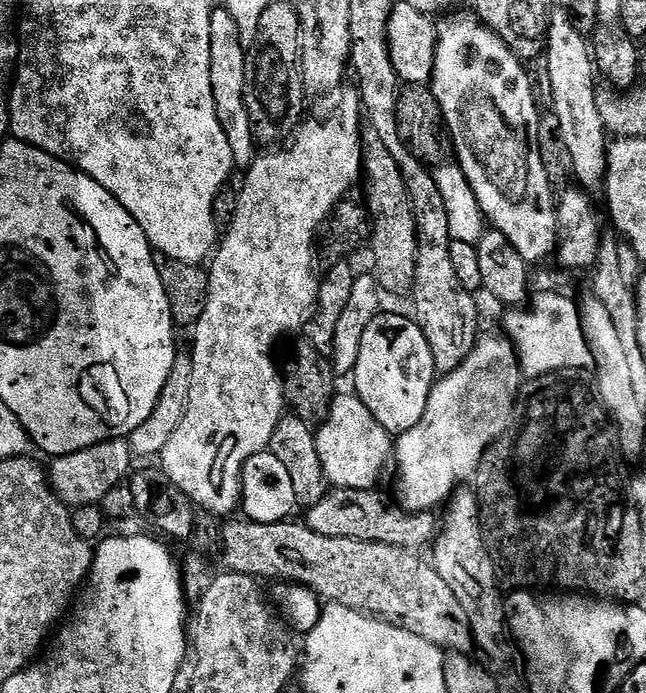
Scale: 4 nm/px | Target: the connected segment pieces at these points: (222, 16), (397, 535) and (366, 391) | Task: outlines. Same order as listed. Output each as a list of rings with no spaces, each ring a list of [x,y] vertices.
[[[214,8],[210,18],[210,84],[214,93],[215,114],[230,144],[233,165],[238,168],[249,167],[256,156],[256,141],[245,106],[246,56],[246,48],[234,18],[225,8]]]
[[[332,488],[329,489],[328,493],[320,499],[315,506],[312,508],[307,509],[305,513],[306,518],[304,518],[305,527],[312,530],[312,532],[316,534],[325,535],[326,537],[338,537],[338,538],[354,538],[355,541],[377,541],[380,544],[386,545],[398,545],[400,548],[406,548],[412,552],[421,551],[420,548],[425,548],[435,539],[437,530],[438,530],[438,520],[431,511],[425,512],[406,512],[403,509],[394,507],[390,508],[385,502],[383,496],[379,493],[380,491],[375,489],[364,489],[364,490],[354,490],[353,488]]]
[[[376,315],[366,326],[362,335],[361,349],[358,352],[358,360],[354,371],[356,378],[355,395],[370,410],[370,414],[380,423],[389,434],[409,432],[418,422],[422,422],[422,414],[426,414],[428,399],[438,379],[434,354],[431,346],[426,342],[424,331],[415,319],[407,320],[404,316]]]

